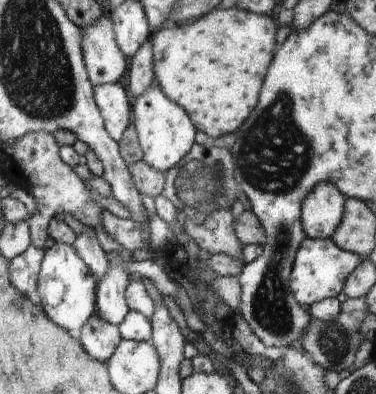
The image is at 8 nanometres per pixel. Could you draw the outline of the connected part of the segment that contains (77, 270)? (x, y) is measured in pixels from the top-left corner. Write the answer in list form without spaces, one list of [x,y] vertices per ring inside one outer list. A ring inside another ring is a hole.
[[[55,242],[51,248],[44,249],[44,257],[38,274],[38,288],[34,296],[48,318],[68,330],[80,330],[96,312],[98,307],[96,278],[87,262],[76,254],[70,244]]]

